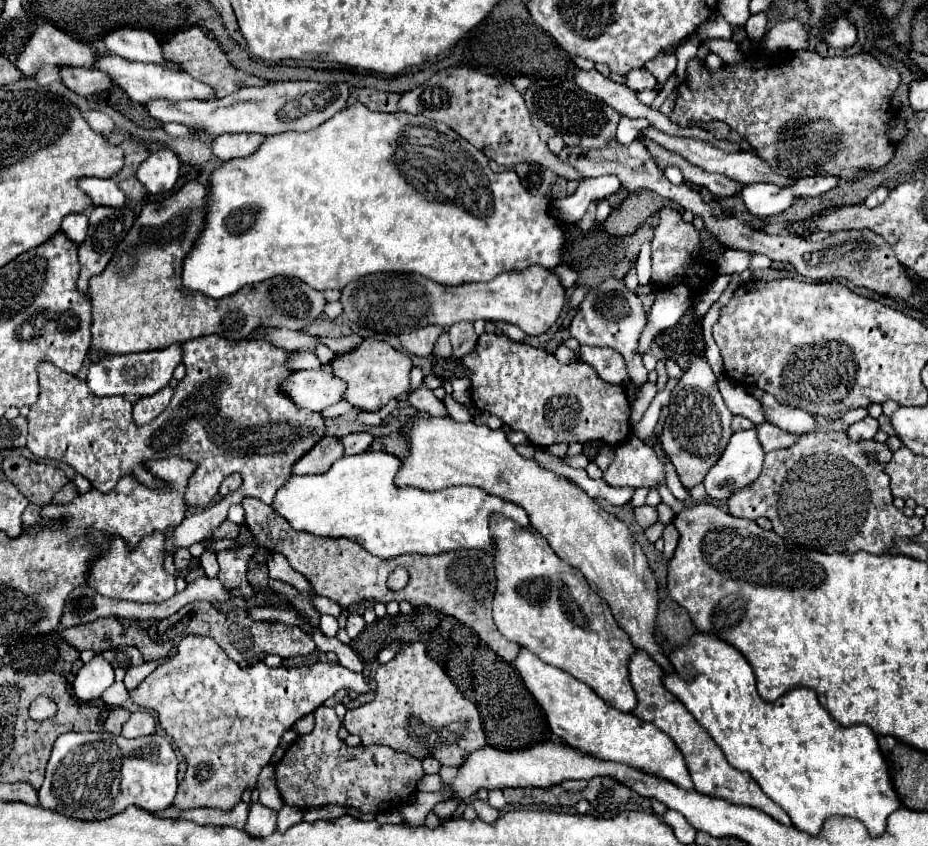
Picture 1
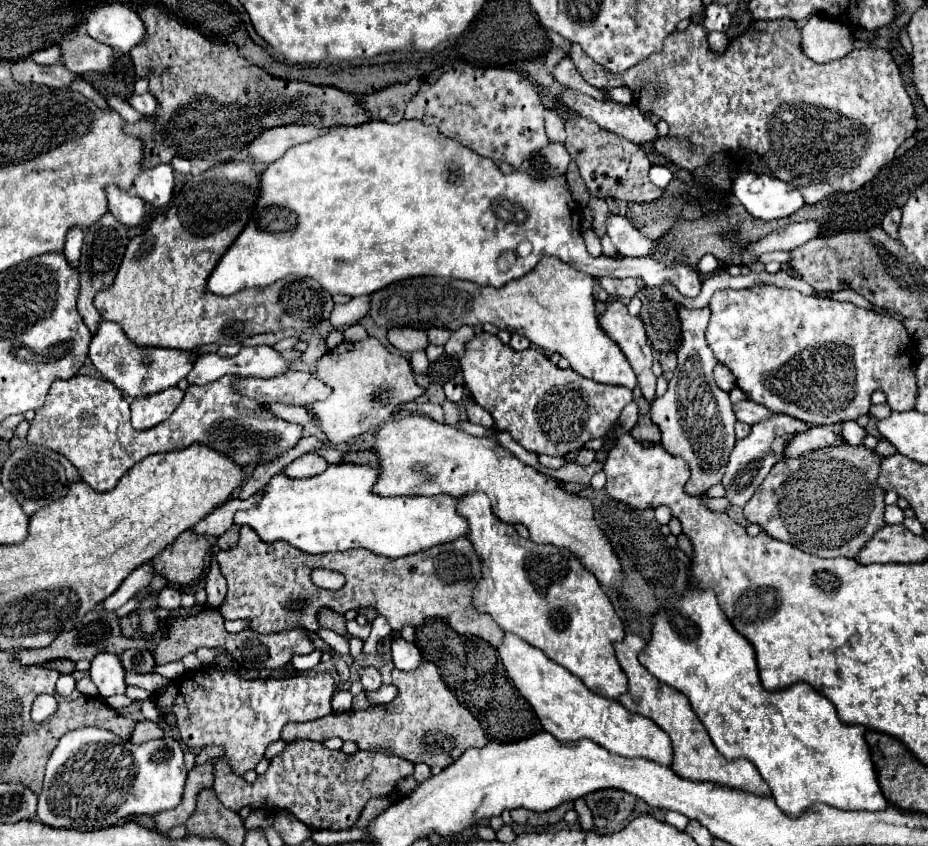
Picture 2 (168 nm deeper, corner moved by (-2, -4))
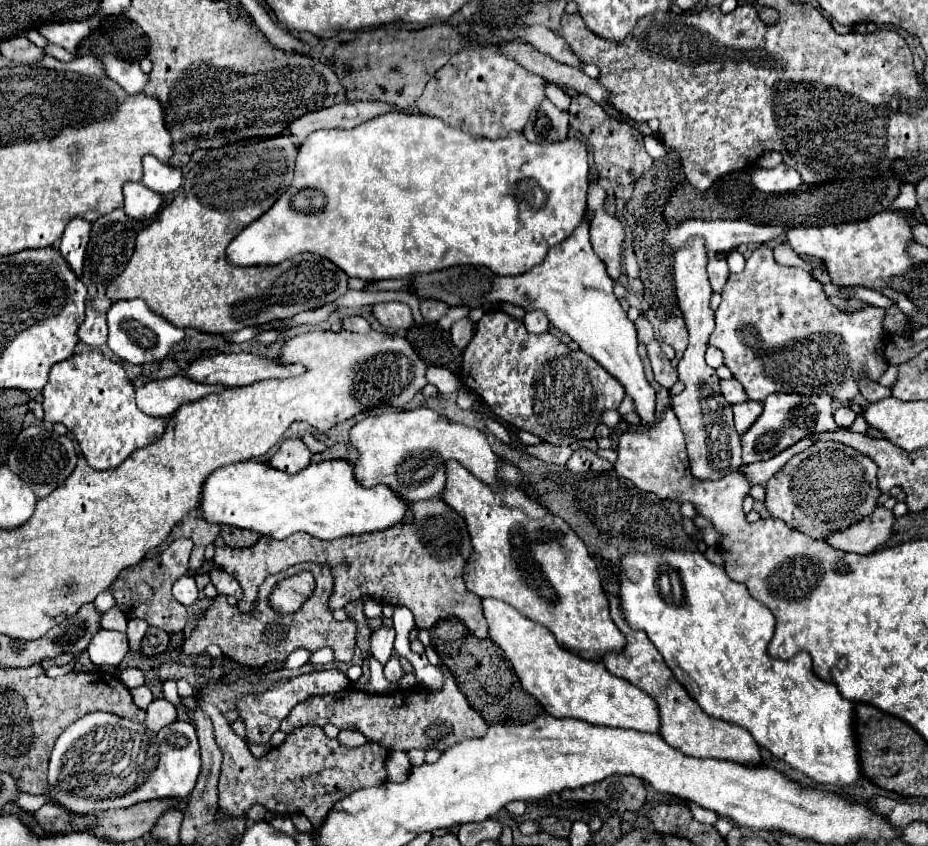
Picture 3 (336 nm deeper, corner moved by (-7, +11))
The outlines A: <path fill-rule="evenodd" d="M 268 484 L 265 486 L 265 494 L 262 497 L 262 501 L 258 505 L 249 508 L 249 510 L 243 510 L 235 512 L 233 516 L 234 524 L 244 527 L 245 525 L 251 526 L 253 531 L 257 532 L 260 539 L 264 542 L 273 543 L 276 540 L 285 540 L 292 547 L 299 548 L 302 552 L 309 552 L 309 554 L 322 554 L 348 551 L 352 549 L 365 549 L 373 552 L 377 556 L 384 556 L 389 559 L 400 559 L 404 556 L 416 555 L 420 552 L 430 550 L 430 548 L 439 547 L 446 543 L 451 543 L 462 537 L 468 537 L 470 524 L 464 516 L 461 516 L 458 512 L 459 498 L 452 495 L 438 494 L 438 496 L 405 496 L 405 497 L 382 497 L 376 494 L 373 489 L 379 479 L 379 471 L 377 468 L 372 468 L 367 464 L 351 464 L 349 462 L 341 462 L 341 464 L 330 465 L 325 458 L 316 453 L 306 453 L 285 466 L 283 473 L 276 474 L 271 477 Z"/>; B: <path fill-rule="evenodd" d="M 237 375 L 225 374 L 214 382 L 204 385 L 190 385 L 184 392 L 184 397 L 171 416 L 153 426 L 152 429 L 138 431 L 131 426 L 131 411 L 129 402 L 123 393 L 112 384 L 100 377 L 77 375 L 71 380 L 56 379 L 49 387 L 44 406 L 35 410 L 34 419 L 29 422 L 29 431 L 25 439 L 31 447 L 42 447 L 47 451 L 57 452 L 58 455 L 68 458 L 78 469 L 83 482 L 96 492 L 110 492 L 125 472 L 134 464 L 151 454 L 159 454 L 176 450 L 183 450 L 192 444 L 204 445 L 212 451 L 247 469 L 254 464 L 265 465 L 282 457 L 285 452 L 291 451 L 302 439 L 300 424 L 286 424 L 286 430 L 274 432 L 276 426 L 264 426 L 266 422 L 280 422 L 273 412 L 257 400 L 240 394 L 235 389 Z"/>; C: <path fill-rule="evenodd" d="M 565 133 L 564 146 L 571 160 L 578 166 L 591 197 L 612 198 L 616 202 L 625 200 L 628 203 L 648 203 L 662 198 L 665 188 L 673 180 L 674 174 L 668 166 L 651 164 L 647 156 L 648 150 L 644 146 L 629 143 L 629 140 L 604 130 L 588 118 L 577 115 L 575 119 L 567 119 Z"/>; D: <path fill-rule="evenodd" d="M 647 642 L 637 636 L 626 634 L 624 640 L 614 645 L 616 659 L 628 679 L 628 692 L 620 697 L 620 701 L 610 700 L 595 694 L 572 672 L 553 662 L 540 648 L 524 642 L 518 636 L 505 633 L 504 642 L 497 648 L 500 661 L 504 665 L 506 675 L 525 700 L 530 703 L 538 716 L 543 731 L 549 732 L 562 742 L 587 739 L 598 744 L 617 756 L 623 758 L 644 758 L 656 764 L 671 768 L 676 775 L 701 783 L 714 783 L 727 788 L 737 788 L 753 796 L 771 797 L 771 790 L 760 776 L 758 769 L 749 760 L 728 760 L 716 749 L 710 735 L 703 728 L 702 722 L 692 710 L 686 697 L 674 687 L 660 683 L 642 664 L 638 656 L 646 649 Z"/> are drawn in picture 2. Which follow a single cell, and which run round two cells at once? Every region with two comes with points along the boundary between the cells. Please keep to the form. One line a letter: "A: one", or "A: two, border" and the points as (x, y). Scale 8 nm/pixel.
A: two, border (330, 465), (320, 473), (310, 477), (290, 477), (283, 473)
B: one
C: two, border (652, 165), (648, 170), (649, 178), (664, 189)
D: two, border (619, 703), (629, 711), (649, 717), (665, 733), (672, 746), (671, 767)

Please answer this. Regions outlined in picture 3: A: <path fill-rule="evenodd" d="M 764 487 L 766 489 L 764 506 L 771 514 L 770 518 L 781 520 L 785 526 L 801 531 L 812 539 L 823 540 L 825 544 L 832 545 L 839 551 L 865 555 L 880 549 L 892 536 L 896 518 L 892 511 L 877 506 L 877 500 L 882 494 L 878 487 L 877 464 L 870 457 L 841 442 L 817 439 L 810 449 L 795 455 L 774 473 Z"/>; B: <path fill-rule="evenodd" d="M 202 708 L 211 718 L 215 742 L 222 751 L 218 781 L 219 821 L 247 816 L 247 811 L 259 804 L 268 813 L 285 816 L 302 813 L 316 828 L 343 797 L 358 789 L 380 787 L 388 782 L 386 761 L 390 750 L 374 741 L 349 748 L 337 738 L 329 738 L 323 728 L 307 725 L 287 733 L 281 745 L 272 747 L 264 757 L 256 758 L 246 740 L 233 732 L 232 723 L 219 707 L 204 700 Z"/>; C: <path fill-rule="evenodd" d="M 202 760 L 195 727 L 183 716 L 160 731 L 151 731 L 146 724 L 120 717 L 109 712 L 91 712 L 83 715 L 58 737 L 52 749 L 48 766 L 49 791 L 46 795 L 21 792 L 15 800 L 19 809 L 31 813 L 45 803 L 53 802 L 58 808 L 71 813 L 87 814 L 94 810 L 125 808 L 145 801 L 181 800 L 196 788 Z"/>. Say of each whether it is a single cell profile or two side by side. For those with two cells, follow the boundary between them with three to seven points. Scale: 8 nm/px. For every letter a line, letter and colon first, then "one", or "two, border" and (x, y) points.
A: two, border (877, 507), (844, 528), (825, 533), (822, 539)
B: one
C: one

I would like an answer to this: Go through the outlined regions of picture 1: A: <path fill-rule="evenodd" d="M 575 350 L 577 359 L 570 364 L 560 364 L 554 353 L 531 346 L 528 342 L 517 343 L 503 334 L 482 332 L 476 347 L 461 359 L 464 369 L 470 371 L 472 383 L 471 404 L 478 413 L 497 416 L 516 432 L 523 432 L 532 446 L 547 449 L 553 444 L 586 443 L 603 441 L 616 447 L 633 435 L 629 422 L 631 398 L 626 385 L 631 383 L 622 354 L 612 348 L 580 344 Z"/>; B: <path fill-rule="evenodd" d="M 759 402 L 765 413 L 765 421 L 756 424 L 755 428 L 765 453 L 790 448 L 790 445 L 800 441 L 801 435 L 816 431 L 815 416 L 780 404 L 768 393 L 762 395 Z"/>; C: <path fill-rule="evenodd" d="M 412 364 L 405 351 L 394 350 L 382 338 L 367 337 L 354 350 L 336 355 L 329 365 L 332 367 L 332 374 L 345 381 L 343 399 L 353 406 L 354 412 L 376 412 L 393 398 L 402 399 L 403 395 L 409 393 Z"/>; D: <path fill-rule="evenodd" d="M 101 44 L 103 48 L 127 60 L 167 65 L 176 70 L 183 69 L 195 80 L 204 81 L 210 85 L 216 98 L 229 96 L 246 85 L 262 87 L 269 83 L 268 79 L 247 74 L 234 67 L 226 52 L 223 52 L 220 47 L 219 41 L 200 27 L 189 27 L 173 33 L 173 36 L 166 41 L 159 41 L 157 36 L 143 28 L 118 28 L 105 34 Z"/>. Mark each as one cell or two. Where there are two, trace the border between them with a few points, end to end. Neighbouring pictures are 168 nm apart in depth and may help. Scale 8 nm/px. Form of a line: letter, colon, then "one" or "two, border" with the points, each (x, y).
A: two, border (577, 359), (580, 358), (587, 363), (605, 381), (617, 383), (625, 387)
B: two, border (765, 421), (782, 430), (800, 435)
C: one
D: two, border (161, 41), (163, 55), (174, 62), (179, 68)

